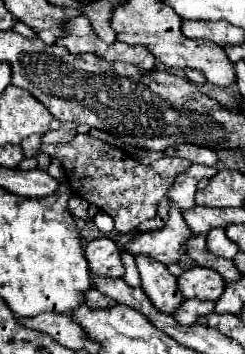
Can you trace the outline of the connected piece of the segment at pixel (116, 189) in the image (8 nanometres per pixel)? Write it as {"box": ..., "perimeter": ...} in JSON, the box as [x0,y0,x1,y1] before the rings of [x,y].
{"box":[42,135,192,233],"perimeter":[[[76,135],[70,143],[62,145],[42,145],[42,151],[58,159],[70,179],[70,187],[76,195],[84,197],[90,205],[96,205],[100,211],[106,211],[114,223],[116,231],[130,233],[142,221],[154,219],[158,213],[158,201],[172,187],[174,179],[182,175],[192,163],[180,157],[162,157],[152,165],[142,165],[122,153],[118,147],[110,147],[92,135]]]}

